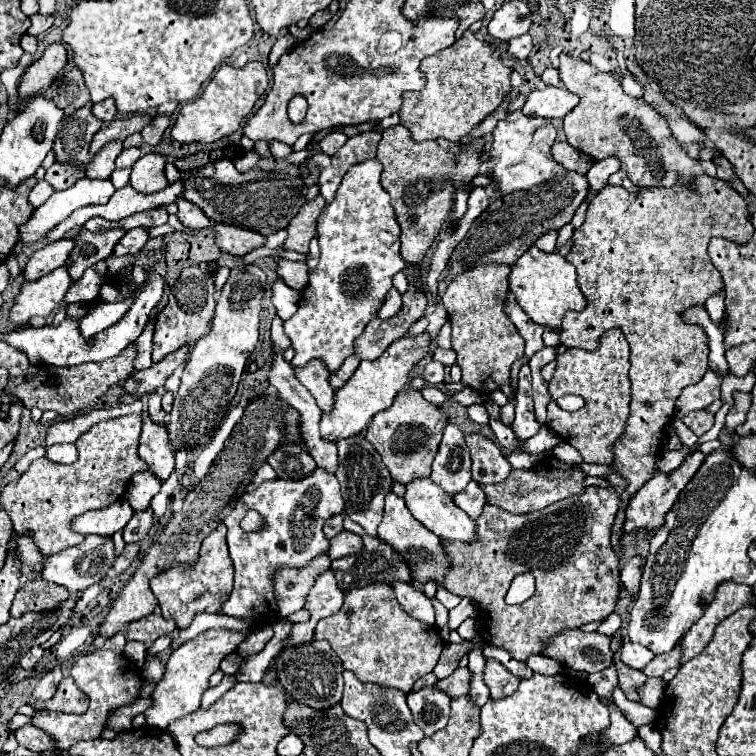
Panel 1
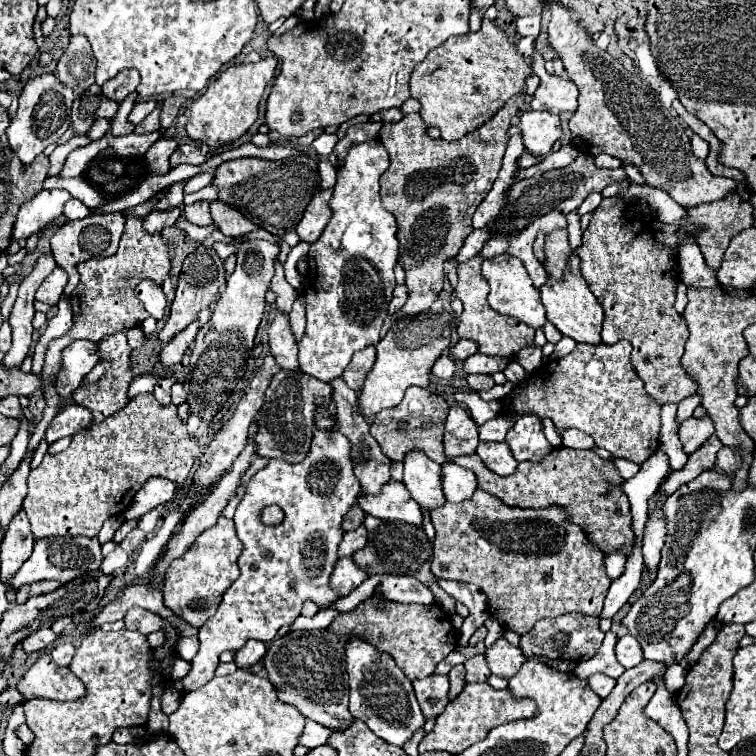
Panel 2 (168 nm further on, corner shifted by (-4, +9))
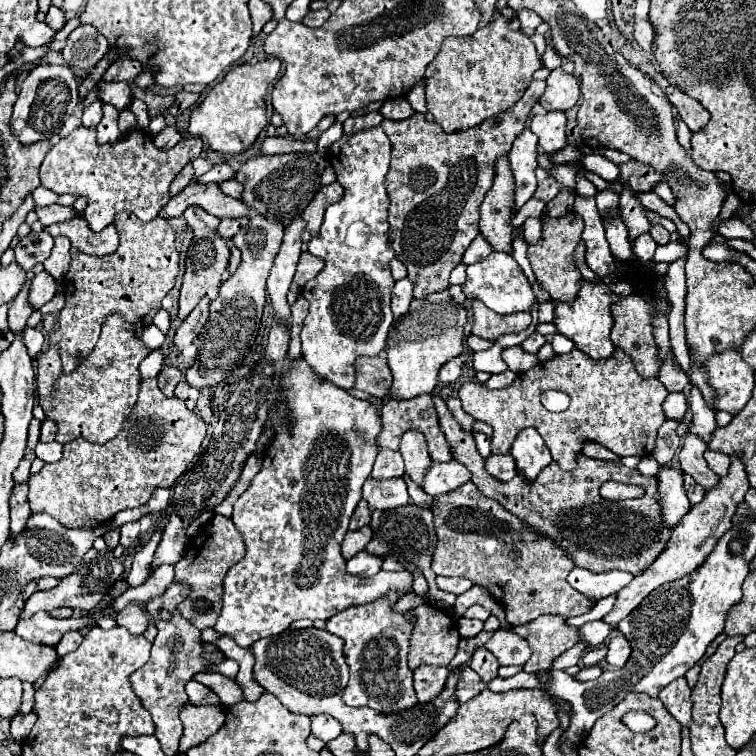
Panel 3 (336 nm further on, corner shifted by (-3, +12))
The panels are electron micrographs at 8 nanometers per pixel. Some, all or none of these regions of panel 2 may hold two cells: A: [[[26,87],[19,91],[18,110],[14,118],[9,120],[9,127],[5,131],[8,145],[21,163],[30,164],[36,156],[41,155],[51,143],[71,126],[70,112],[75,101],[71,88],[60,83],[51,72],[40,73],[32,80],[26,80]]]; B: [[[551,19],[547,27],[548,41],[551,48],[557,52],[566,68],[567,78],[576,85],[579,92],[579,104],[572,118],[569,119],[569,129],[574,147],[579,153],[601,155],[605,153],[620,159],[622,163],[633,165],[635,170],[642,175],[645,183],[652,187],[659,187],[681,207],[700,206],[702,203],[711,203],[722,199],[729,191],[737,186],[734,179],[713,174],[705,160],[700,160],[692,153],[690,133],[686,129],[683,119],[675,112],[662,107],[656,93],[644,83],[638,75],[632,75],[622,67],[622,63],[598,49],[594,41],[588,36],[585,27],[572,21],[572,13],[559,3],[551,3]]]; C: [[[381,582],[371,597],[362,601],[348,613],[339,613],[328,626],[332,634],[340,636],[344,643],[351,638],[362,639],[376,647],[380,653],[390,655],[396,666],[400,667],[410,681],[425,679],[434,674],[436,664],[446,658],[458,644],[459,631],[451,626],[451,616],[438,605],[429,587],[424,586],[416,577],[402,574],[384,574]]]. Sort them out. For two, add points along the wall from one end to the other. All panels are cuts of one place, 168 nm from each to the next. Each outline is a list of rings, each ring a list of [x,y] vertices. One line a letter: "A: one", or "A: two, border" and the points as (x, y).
A: one
B: one
C: two, border (376, 590), (382, 597), (390, 601), (434, 604)

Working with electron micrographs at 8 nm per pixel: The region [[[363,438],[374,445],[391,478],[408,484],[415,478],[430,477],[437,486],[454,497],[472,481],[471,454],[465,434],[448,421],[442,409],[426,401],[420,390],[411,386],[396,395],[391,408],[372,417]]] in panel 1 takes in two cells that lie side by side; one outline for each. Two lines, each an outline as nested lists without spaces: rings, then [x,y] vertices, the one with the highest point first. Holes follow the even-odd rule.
[[[407,386],[396,395],[391,408],[372,417],[363,438],[374,445],[390,471],[391,478],[405,485],[415,478],[430,476],[433,460],[448,423],[448,416],[440,407],[426,401],[420,390]]]
[[[448,423],[446,429],[444,429],[442,441],[433,460],[429,477],[437,486],[441,486],[445,492],[449,492],[450,497],[454,497],[456,492],[460,492],[472,481],[470,450],[466,445],[464,432],[456,424]]]

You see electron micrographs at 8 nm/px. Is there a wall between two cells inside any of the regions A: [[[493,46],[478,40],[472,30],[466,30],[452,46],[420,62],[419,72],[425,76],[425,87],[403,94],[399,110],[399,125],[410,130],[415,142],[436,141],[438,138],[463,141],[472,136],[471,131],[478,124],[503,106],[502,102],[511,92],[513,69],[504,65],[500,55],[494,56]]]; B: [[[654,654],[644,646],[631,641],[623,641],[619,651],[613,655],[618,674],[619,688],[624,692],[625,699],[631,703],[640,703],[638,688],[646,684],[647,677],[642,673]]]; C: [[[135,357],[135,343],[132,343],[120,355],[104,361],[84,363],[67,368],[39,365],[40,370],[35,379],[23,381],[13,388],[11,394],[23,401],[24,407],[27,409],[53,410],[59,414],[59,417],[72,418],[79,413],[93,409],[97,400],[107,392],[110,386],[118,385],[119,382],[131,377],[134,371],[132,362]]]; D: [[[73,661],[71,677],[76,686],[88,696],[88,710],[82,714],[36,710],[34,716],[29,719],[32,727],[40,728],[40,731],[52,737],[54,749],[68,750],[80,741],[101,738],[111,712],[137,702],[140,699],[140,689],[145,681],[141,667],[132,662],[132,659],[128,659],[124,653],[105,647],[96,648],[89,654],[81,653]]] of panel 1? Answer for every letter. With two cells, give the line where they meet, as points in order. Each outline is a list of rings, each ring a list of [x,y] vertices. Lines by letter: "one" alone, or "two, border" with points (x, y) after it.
A: one
B: two, border (619, 651), (618, 657), (622, 662), (629, 667), (641, 671)
C: one
D: one

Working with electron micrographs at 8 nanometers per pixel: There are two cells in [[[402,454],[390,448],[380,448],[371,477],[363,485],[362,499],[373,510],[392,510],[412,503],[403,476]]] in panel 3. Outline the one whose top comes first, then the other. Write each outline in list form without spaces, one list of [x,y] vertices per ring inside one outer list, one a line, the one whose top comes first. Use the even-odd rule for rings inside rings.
[[[380,448],[375,459],[371,477],[377,480],[403,477],[405,465],[402,454],[390,448]]]
[[[369,477],[363,485],[362,499],[373,510],[392,510],[412,503],[402,477],[377,480]]]

